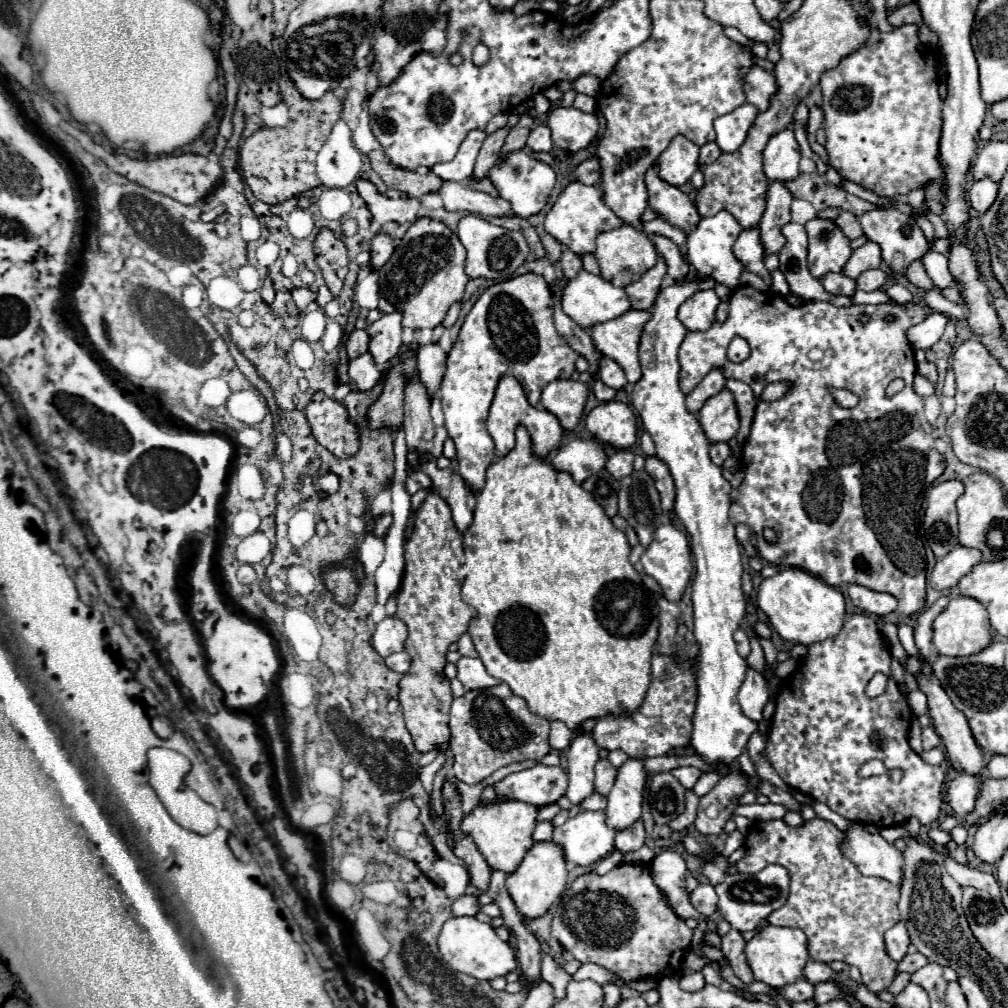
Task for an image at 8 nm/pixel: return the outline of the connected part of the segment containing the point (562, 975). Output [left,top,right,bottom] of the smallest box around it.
[542,954,572,1000]

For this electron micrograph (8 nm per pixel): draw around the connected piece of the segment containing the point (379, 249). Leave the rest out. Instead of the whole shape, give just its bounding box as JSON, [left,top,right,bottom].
[370,232,394,268]

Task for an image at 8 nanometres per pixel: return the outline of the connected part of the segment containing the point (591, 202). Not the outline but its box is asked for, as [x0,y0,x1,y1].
[544,180,624,254]

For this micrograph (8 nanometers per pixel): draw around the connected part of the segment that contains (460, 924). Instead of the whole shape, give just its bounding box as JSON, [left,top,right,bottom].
[438,916,518,980]

